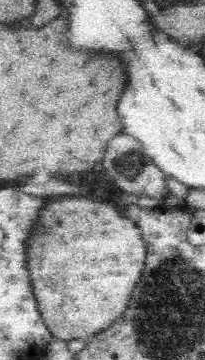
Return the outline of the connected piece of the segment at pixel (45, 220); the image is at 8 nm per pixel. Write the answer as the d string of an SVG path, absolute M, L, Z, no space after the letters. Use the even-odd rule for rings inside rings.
M49 196L49 204L41 210L35 234L29 240L27 268L38 309L52 336L65 342L88 340L109 328L127 310L131 292L145 266L145 254L147 245L140 228L113 206L75 196Z

